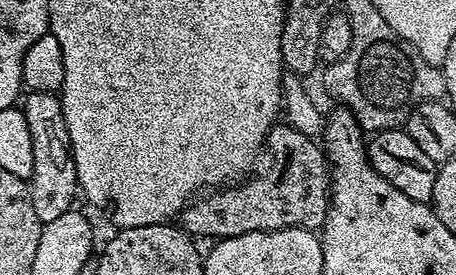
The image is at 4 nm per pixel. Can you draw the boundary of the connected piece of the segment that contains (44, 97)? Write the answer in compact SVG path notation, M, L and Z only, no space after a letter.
M28 91L22 99L22 110L26 125L30 125L30 141L34 141L34 173L30 180L34 213L38 213L41 224L45 224L62 217L62 213L73 210L75 203L72 202L76 195L78 199L70 133L66 129L66 117L59 94L51 91Z

